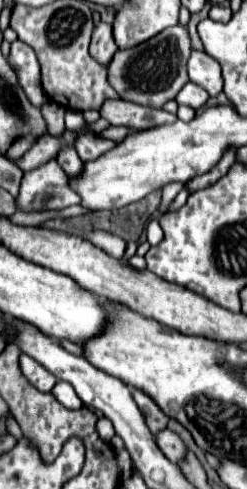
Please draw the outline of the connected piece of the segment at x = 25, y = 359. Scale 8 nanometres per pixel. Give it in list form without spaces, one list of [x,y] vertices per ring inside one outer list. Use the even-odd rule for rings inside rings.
[[[21,355],[21,371],[29,379],[29,383],[33,387],[37,387],[39,391],[51,391],[55,387],[55,383],[57,383],[53,373],[49,373],[43,365],[39,365],[29,355]]]

